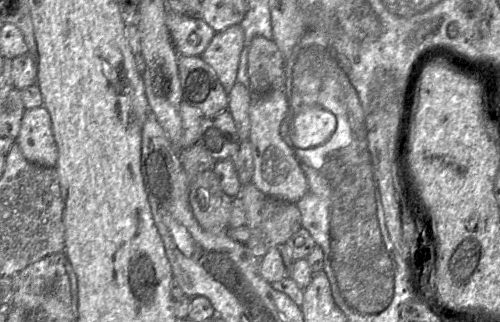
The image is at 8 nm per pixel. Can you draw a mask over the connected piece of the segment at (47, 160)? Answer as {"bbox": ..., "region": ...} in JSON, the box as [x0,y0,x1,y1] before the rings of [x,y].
{"bbox":[16,106,58,167],"region":[[[44,106],[25,110],[16,142],[28,161],[45,167],[55,167],[58,149],[51,118]]]}

